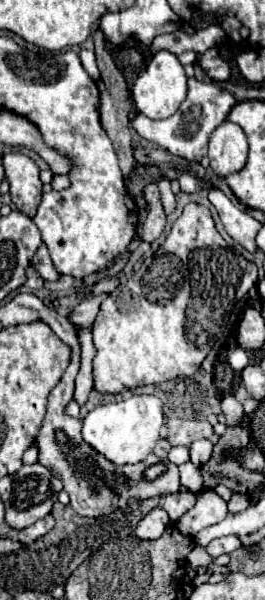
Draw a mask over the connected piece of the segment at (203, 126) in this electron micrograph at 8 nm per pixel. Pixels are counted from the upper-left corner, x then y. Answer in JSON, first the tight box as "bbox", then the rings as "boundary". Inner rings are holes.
{"bbox":[132,78,236,162],"boundary":[[[188,78],[188,96],[186,100],[180,104],[178,112],[166,120],[150,120],[144,114],[138,114],[132,120],[132,128],[144,138],[150,140],[162,148],[166,148],[168,152],[172,152],[174,156],[186,158],[190,162],[198,162],[208,148],[208,138],[210,132],[224,122],[226,114],[232,110],[232,106],[236,104],[234,96],[226,90],[222,90],[220,86],[216,86],[214,82],[198,82],[196,78]]]}

